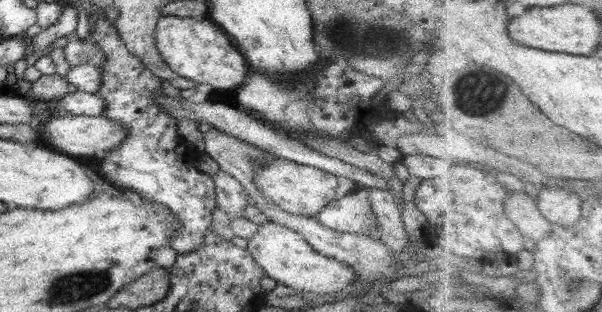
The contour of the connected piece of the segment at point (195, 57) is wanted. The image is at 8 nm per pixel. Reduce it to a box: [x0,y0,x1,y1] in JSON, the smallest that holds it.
[155,16,250,94]

